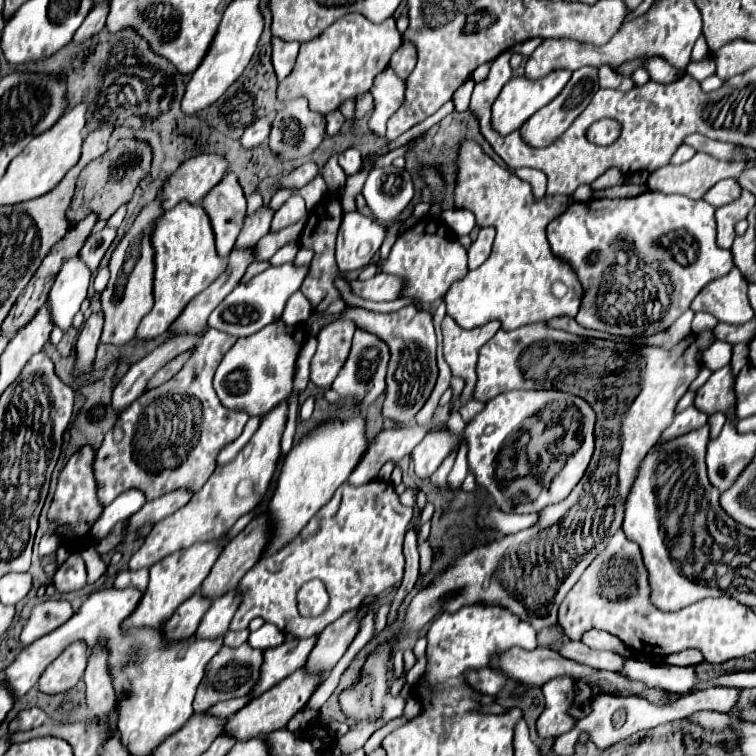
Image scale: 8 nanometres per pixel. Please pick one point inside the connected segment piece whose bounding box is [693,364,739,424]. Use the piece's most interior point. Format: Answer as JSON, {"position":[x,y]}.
{"position":[717,395]}

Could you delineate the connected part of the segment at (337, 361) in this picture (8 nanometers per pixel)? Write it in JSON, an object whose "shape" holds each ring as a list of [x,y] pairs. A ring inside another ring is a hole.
{"shape":[[[335,320],[317,334],[317,352],[311,360],[311,382],[319,388],[329,388],[347,360],[351,338],[357,326],[351,320]]]}

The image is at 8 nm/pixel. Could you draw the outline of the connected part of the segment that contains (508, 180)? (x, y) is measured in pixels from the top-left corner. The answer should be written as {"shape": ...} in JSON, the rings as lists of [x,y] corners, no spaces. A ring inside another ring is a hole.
{"shape":[[[463,142],[457,166],[459,178],[455,190],[455,206],[471,210],[477,218],[477,226],[495,226],[497,238],[489,260],[481,264],[477,270],[469,270],[469,276],[465,276],[465,280],[457,280],[457,284],[453,284],[453,288],[449,288],[449,292],[445,294],[447,314],[453,316],[461,328],[475,328],[483,326],[489,320],[499,320],[505,330],[515,330],[525,324],[551,320],[555,316],[575,316],[581,304],[583,288],[571,266],[551,254],[549,242],[545,238],[545,226],[553,218],[563,214],[563,210],[567,210],[567,206],[573,202],[573,198],[545,196],[541,200],[535,200],[527,182],[523,182],[513,172],[493,162],[475,142]],[[559,284],[563,284],[563,290],[559,290],[557,294],[555,286]]]}

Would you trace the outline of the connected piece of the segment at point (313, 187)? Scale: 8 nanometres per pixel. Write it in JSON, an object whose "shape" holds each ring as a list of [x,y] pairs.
{"shape":[[[319,174],[315,180],[311,180],[309,184],[305,184],[301,190],[299,190],[299,196],[307,202],[307,208],[315,208],[325,196],[327,196],[327,186],[325,186],[325,180],[323,176]]]}

